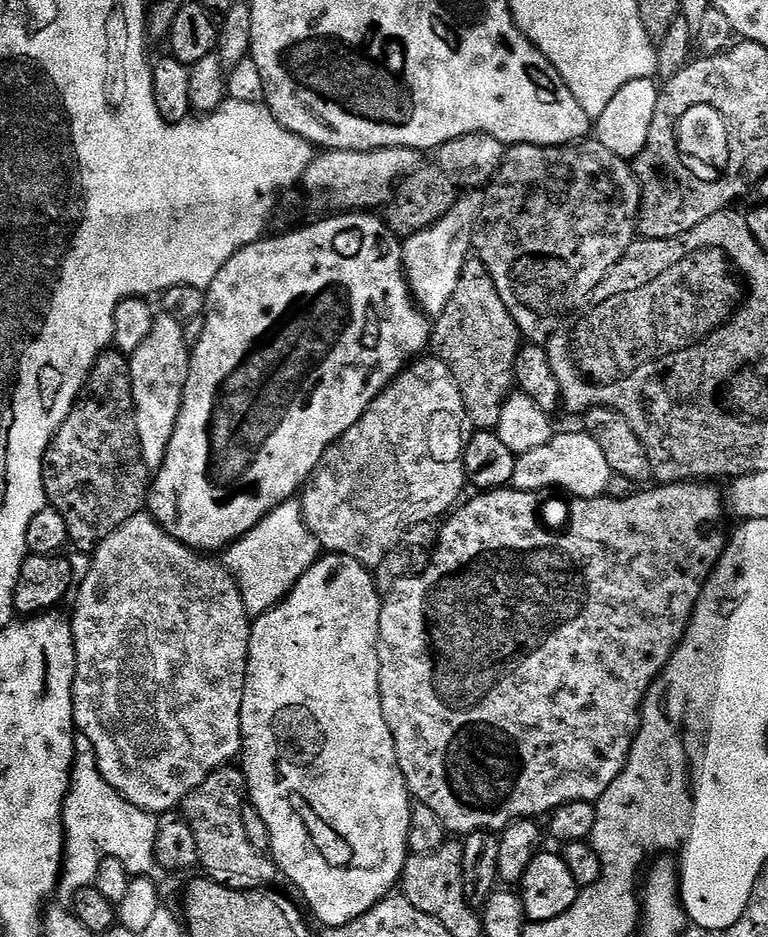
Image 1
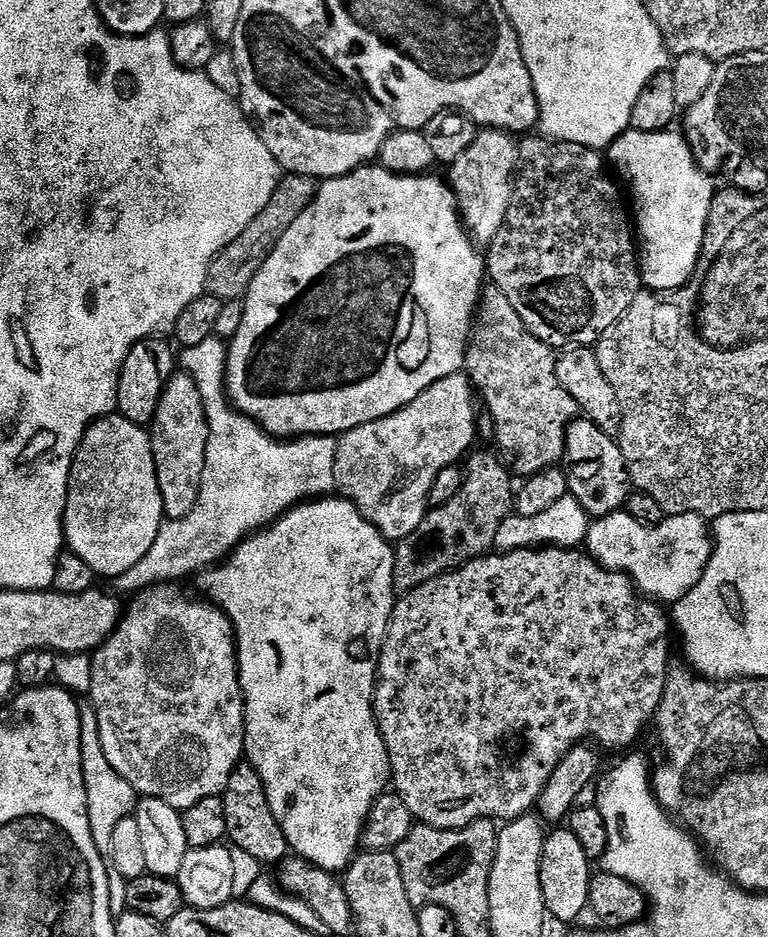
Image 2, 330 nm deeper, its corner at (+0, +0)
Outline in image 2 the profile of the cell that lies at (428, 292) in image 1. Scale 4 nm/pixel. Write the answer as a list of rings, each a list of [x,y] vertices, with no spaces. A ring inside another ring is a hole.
[[[499,130],[477,131],[474,142],[450,166],[450,183],[460,205],[464,227],[480,246],[491,245],[492,239],[503,230],[512,204],[514,177],[518,167],[518,144],[509,133]]]

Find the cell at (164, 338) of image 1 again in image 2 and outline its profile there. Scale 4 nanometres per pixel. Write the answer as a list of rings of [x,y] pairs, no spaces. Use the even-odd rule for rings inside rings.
[[[176,374],[168,381],[158,402],[156,417],[150,425],[154,462],[158,470],[158,486],[162,490],[162,506],[168,520],[181,520],[194,510],[205,483],[208,423],[202,406],[202,394],[190,374]]]

